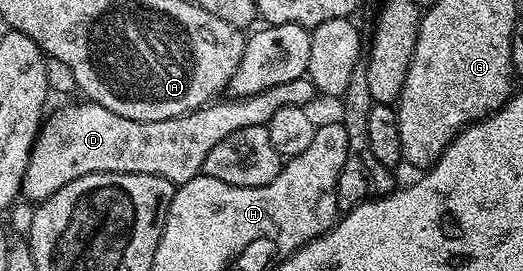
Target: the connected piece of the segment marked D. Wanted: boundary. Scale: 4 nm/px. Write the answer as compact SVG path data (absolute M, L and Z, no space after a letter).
M304 76L297 80L289 80L289 84L277 84L277 88L267 88L265 92L257 92L248 98L229 96L225 102L212 100L207 105L200 106L198 110L191 110L188 114L169 120L129 120L125 116L117 116L117 112L109 112L109 108L101 108L93 101L79 100L76 106L63 106L60 110L55 110L52 114L50 111L46 115L39 136L35 140L35 147L31 149L31 159L23 177L22 197L27 197L31 204L38 204L56 194L65 184L81 176L101 172L165 176L165 180L169 180L178 188L199 177L205 164L205 156L209 156L209 151L220 140L225 140L225 136L237 132L237 128L266 126L269 120L273 120L276 112L281 112L281 108L306 107L307 101L313 96L316 97L316 94L311 79Z

